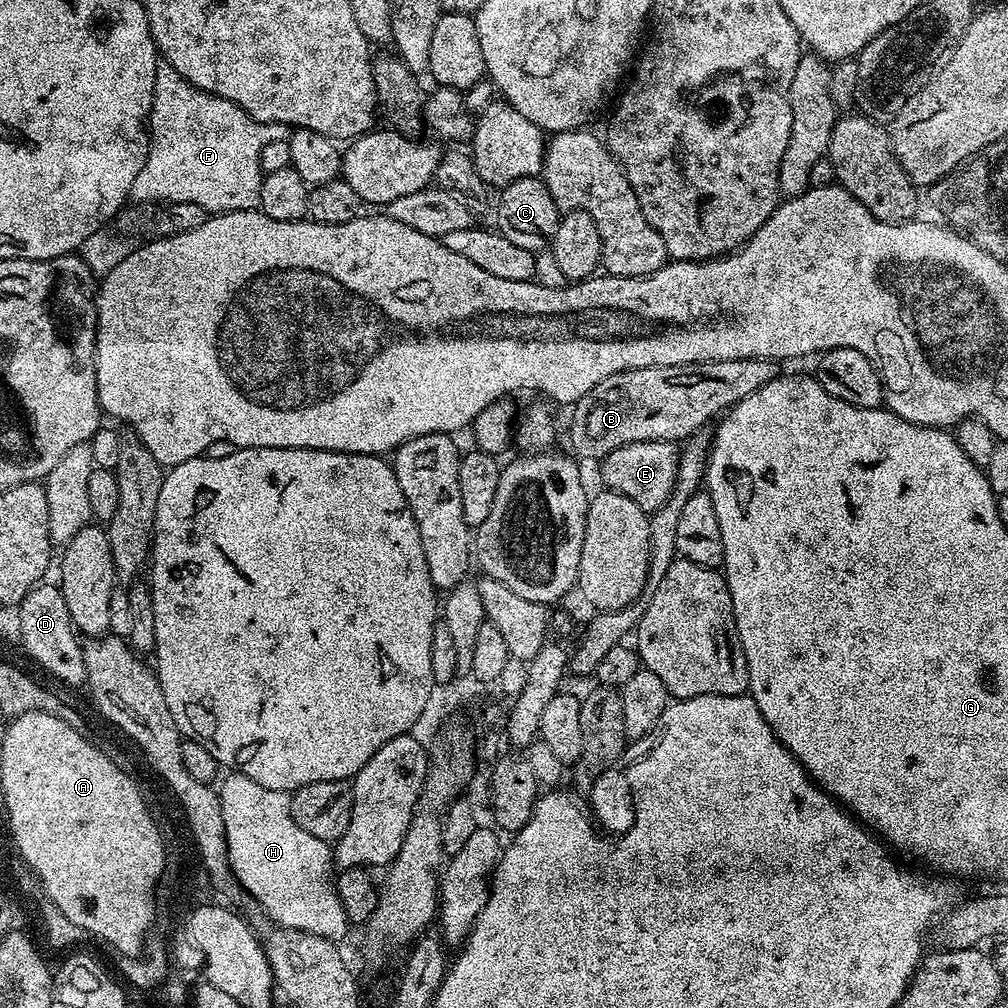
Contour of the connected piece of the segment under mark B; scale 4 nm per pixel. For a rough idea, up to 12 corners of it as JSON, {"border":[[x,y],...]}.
{"border":[[746,358],[610,374],[571,409],[571,451],[687,441],[776,379]]}

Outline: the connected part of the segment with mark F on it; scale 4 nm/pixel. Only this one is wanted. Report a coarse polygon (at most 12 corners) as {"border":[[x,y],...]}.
{"border":[[157,63],[131,199],[259,209],[289,125]]}

